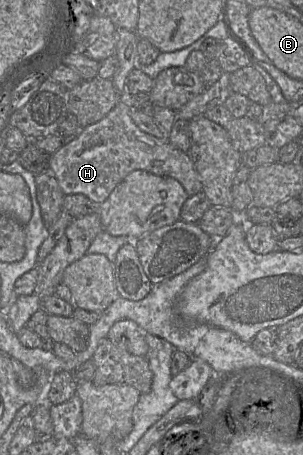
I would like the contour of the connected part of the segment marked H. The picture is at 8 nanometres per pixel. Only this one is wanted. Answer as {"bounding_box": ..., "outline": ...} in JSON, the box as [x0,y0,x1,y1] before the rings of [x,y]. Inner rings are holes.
{"bounding_box":[48,99,202,205],"outline":[[[121,99],[103,119],[81,128],[75,139],[50,155],[48,170],[56,178],[64,195],[83,194],[100,205],[114,188],[134,170],[143,170],[158,176],[174,178],[183,186],[188,196],[202,191],[200,176],[189,154],[172,146],[168,139],[158,139],[141,131],[133,122],[130,110],[131,106],[127,99]]]}

